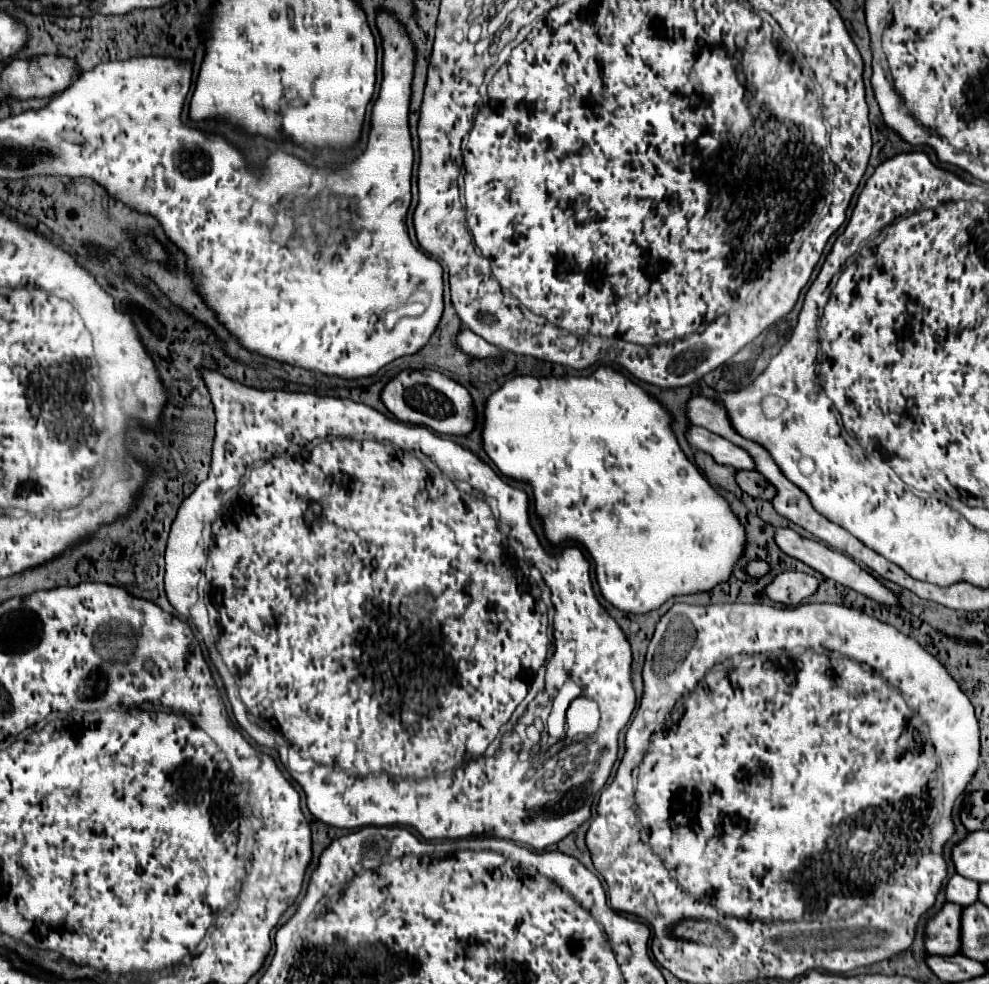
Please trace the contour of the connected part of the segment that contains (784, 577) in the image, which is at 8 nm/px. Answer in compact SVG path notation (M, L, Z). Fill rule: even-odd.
M784 571L774 577L774 581L764 589L764 593L778 603L798 605L802 599L810 597L818 589L820 581L812 575L800 571Z

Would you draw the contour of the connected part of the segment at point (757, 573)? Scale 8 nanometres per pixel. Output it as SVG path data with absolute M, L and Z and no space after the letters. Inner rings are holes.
M750 561L750 563L746 565L746 573L748 573L750 577L760 579L760 577L764 577L764 575L770 573L770 565L764 563L764 561Z

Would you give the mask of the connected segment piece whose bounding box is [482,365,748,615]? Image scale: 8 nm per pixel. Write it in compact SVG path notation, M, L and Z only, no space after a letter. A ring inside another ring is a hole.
M598 367L588 377L530 377L530 375L518 375L514 379L508 379L502 383L498 391L494 391L486 403L484 403L484 423L482 423L482 447L488 453L488 457L494 461L494 465L500 469L504 477L528 483L534 491L534 509L536 515L542 521L542 529L546 539L552 545L560 545L564 541L576 541L586 547L592 561L596 563L596 581L598 587L608 603L612 603L618 611L632 613L632 615L644 615L660 605L664 605L668 599L678 595L694 595L702 591L712 591L716 585L722 585L730 579L734 565L740 561L740 557L746 551L746 527L740 523L738 515L732 511L728 499L720 495L708 479L700 473L700 469L684 455L680 449L674 433L672 423L674 419L670 413L662 407L662 403L644 391L640 385L632 383L628 377L624 377L620 371L612 367Z

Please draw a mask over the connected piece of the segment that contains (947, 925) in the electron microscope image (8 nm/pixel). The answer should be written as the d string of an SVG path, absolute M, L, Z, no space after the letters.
M946 903L926 925L926 951L930 955L958 955L960 953L960 927L962 905Z

